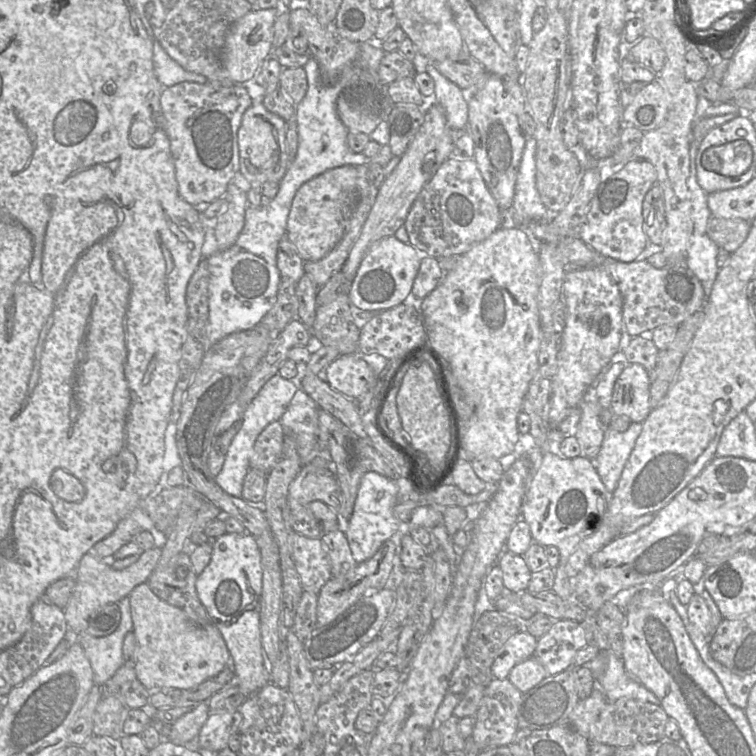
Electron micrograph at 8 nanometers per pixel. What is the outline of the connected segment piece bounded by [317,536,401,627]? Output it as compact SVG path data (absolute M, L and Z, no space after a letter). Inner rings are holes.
M401 536L390 538L370 559L357 563L353 570L341 576L331 577L318 593L317 626L323 627L333 622L366 593L383 589L393 568L394 558L400 553Z

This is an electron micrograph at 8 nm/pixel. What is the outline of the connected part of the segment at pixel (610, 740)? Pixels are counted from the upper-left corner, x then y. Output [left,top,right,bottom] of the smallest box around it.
[588,699,668,747]

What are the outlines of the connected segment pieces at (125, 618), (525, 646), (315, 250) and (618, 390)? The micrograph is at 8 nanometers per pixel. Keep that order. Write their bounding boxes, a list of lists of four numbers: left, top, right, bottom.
[[44,597,133,685],[491,631,537,679],[286,165,376,261],[610,364,652,422]]

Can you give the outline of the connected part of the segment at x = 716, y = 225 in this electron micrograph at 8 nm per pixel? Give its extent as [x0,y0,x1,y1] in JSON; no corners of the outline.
[707,214,751,252]

